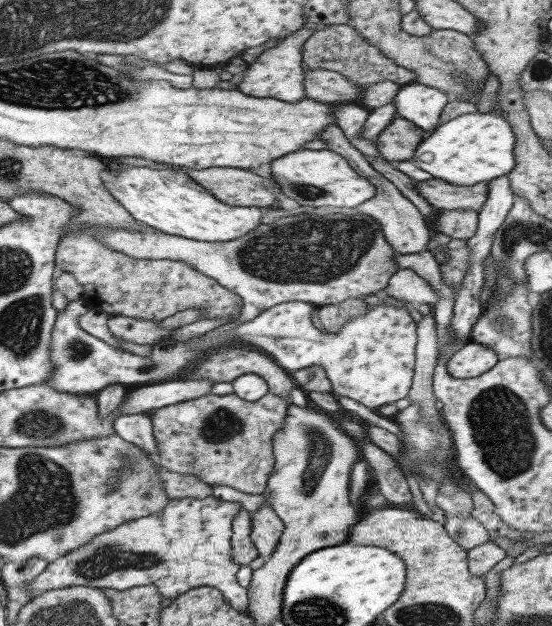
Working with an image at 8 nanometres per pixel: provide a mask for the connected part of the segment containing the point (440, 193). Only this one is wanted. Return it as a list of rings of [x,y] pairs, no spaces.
[[[430,177],[429,180],[415,181],[413,185],[417,187],[419,195],[437,211],[475,210],[478,212],[487,198],[487,184],[487,181],[483,181],[474,185],[459,186]]]

